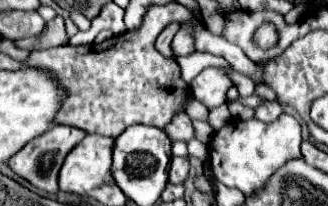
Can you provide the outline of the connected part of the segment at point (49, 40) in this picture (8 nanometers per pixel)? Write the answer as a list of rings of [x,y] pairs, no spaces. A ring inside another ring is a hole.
[[[57,16],[55,20],[45,24],[45,28],[39,36],[17,40],[17,46],[27,48],[27,50],[43,50],[43,48],[53,48],[53,46],[67,44],[67,40],[69,38],[65,34],[65,20],[61,16]]]

